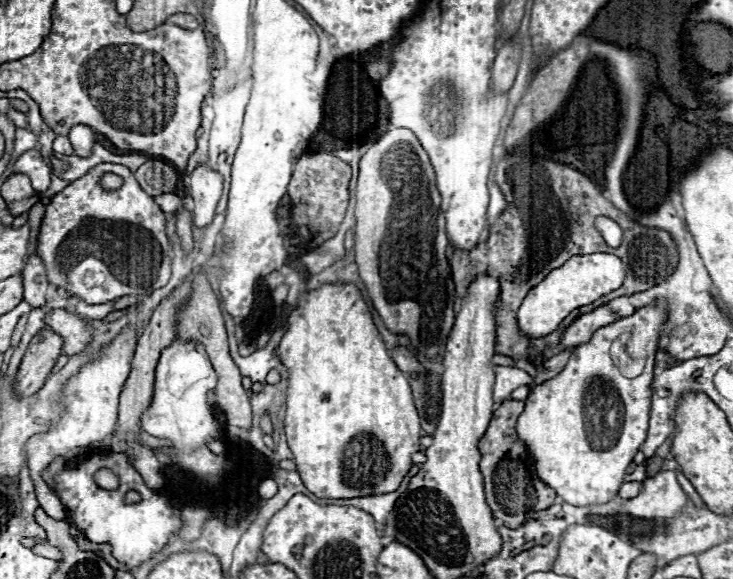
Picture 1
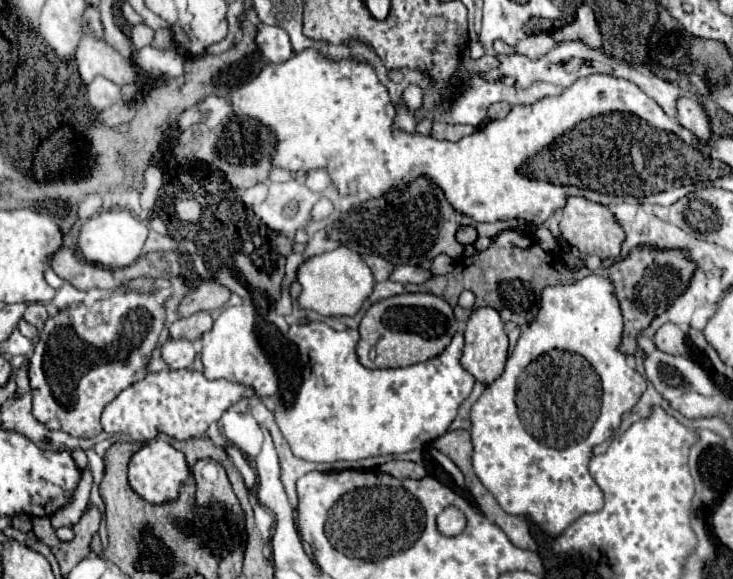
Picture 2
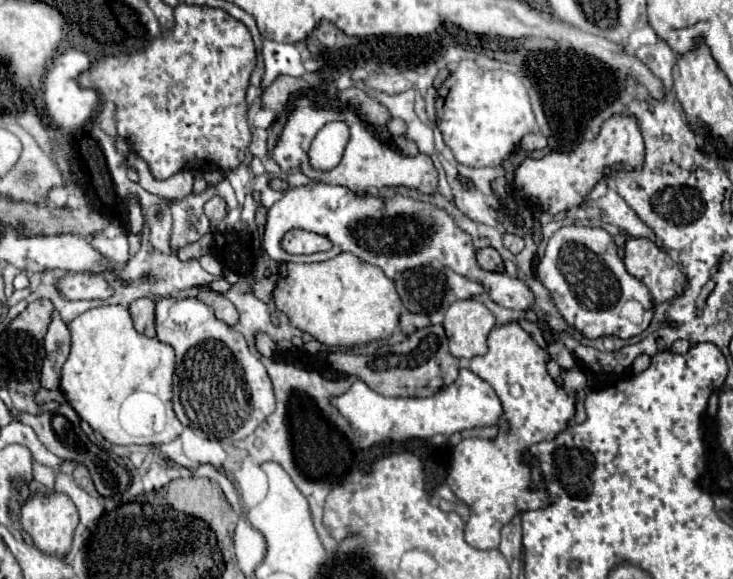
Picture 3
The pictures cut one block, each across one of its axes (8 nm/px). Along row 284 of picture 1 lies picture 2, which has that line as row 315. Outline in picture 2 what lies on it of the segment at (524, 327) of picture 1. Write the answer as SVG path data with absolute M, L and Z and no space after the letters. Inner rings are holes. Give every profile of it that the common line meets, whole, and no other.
M590 274L568 286L548 286L540 296L536 320L520 334L502 376L488 384L470 410L476 476L504 512L530 518L548 536L560 536L576 518L602 508L604 496L588 472L592 448L618 430L622 414L632 410L646 390L644 376L630 368L624 354L616 350L620 336L622 314L608 278Z

